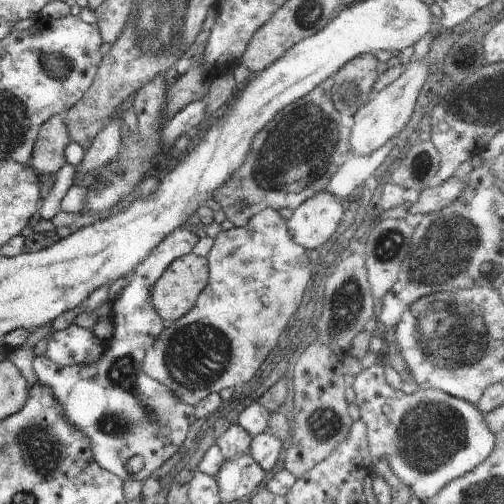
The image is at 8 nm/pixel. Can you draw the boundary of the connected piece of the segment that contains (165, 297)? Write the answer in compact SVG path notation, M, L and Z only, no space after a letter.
M194 253L179 256L170 263L164 274L152 287L152 304L158 316L167 324L182 318L191 308L194 308L196 299L201 295L209 281L209 266L207 257L199 257Z

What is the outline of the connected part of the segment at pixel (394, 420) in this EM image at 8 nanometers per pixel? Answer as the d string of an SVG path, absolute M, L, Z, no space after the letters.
M384 363L363 369L355 376L351 388L355 393L355 403L359 408L362 422L366 424L371 460L377 462L386 458L390 470L422 502L432 498L451 480L456 480L474 470L494 450L494 434L486 424L485 415L476 405L438 389L420 388L412 394L394 390L386 382Z

